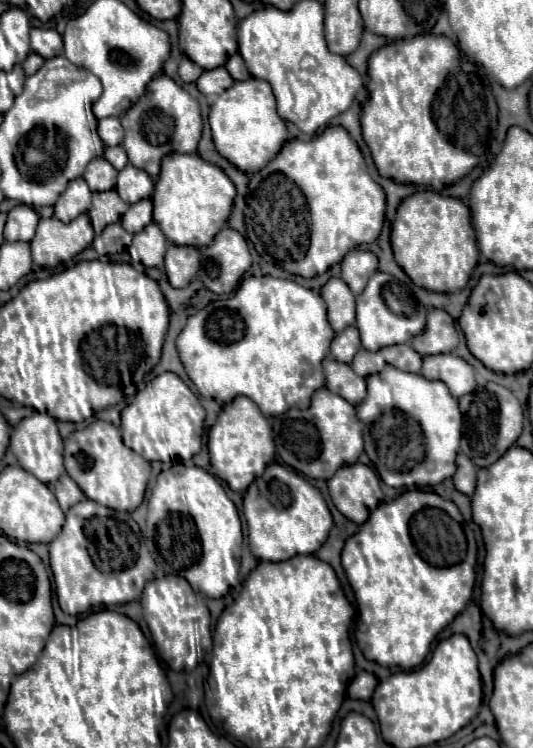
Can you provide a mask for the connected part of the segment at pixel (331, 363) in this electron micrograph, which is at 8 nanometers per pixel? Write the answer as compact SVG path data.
M331 357L323 359L325 385L331 393L339 393L351 405L357 405L365 397L365 379L359 377L349 365L343 365Z

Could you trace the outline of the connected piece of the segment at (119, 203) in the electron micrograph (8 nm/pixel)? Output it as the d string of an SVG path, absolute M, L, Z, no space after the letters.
M115 189L93 193L93 205L89 209L89 217L95 233L99 235L109 223L119 221L127 209L129 205L115 193Z

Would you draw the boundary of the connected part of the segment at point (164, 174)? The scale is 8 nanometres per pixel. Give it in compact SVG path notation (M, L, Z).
M169 153L163 157L161 175L151 195L153 221L163 229L163 235L175 245L205 247L215 233L227 223L235 199L235 185L221 167L207 163L197 153Z

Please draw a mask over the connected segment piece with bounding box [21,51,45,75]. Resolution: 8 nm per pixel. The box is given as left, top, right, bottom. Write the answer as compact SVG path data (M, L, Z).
M31 51L21 65L23 65L23 69L25 69L25 75L31 75L31 73L35 73L43 63L45 63L45 59L43 59L39 53L33 53L33 51Z

